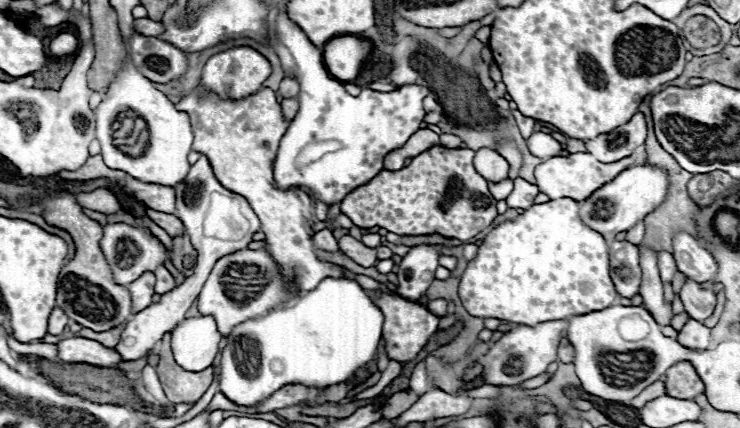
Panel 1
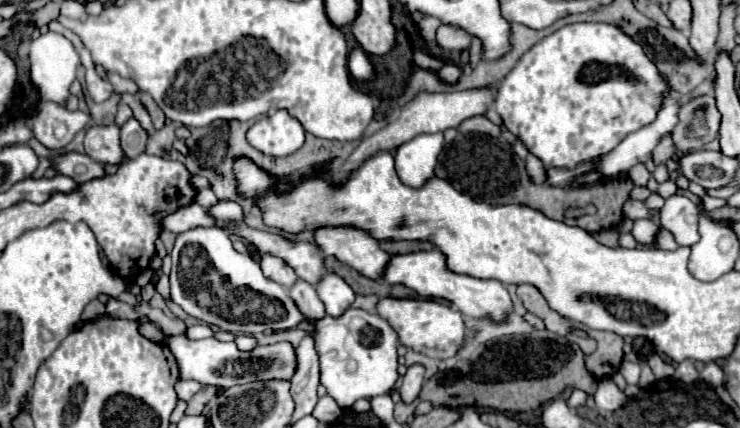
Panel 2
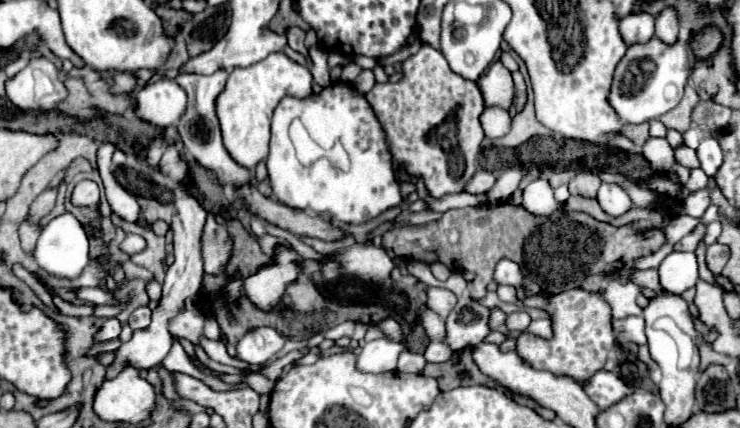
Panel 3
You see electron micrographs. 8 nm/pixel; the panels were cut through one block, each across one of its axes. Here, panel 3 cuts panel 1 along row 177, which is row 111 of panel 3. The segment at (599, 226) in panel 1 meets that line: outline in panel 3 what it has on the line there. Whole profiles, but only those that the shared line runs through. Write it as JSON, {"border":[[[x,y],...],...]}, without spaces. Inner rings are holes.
{"border":[[[706,26],[696,36],[688,40],[678,38],[674,44],[664,44],[656,36],[644,44],[630,44],[624,58],[616,66],[608,102],[626,124],[640,124],[660,118],[682,100],[692,64],[710,60],[722,46],[722,40],[724,34],[720,28]]]}

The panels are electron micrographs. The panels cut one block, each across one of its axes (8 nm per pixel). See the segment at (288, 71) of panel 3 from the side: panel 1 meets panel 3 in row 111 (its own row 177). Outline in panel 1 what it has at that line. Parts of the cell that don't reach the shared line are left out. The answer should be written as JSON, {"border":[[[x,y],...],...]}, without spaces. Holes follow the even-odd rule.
{"border":[[[194,88],[188,96],[184,96],[176,108],[188,112],[194,144],[192,150],[208,156],[216,178],[228,190],[244,196],[256,216],[260,218],[264,232],[264,250],[276,260],[280,266],[280,276],[284,282],[294,284],[298,288],[296,296],[304,296],[314,290],[324,278],[346,278],[354,280],[356,274],[350,270],[340,270],[334,262],[318,260],[316,246],[312,244],[312,236],[316,234],[312,226],[316,224],[312,214],[312,198],[302,188],[280,190],[274,182],[272,164],[280,146],[282,136],[286,134],[290,122],[282,116],[280,102],[276,100],[276,92],[270,88],[262,88],[256,94],[242,100],[220,100],[216,94],[206,92],[200,98],[200,88]]]}

